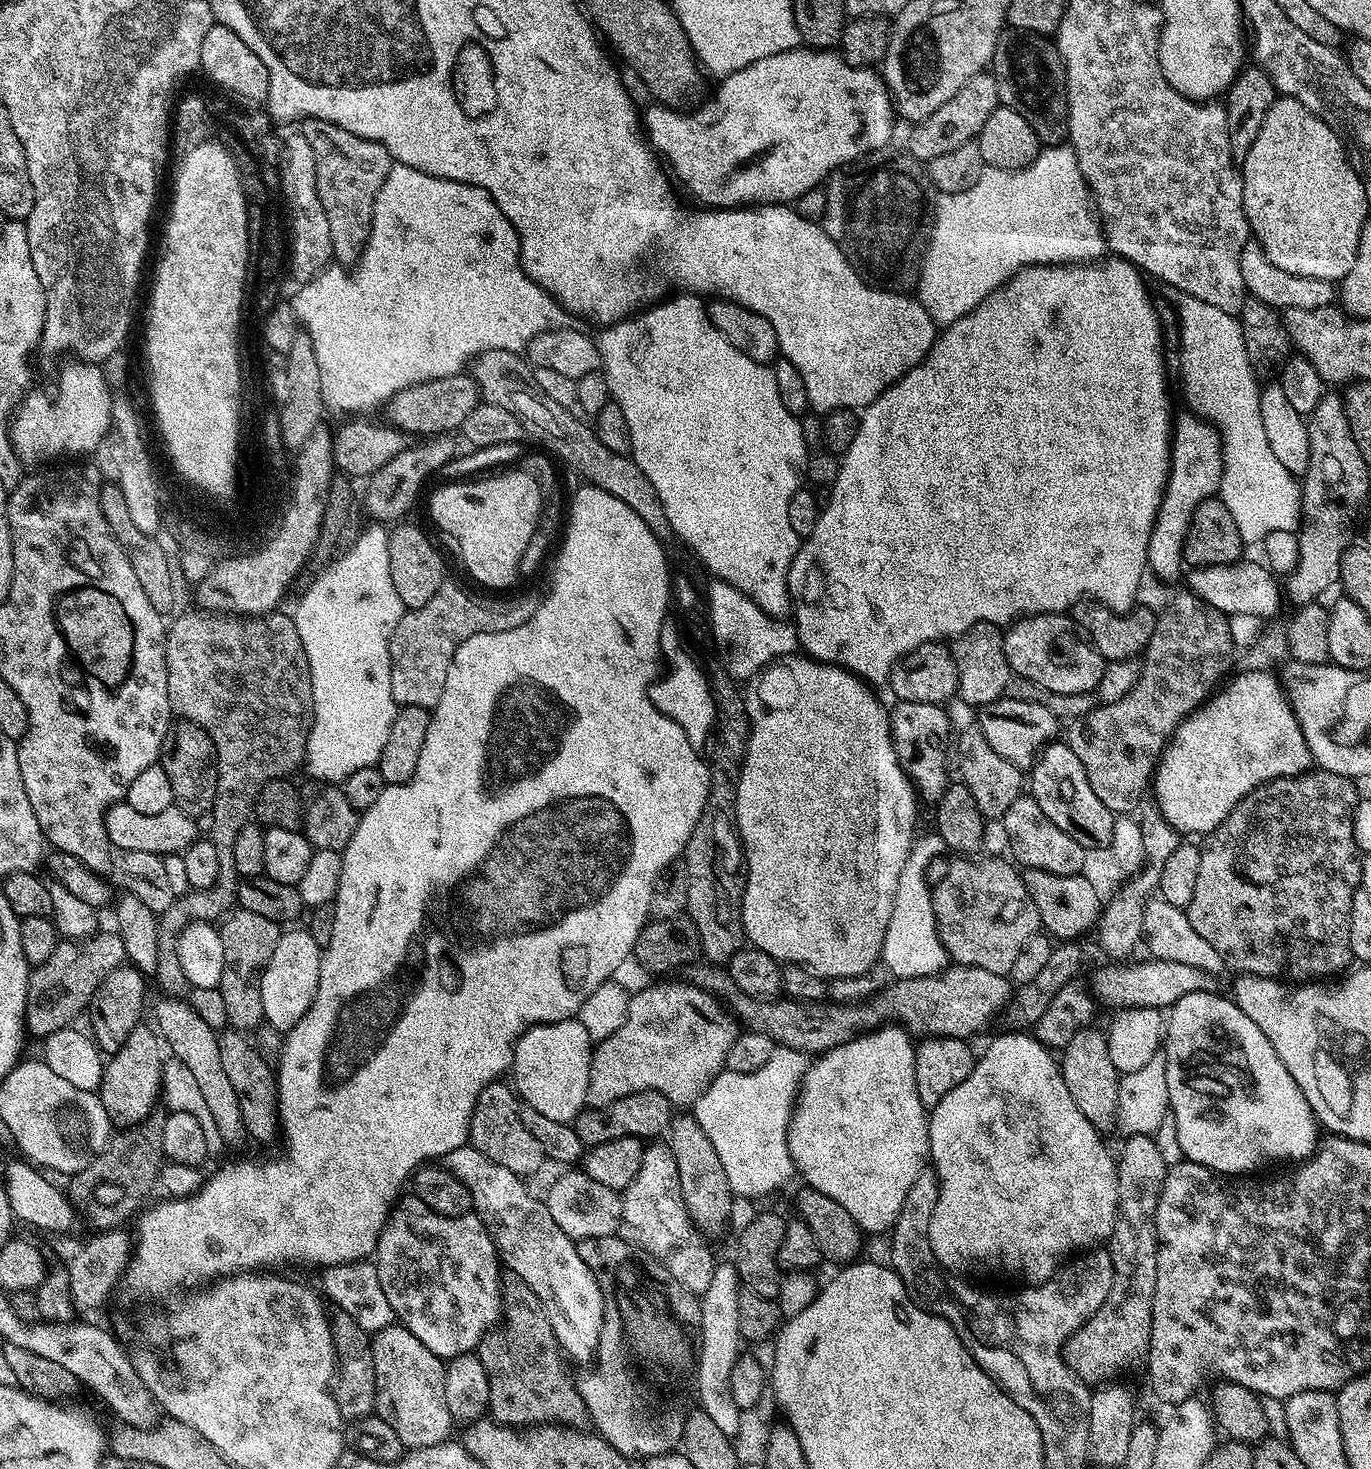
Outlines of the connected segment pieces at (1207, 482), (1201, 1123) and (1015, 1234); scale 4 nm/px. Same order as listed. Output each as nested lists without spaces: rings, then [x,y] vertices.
[[[1177,415],[1172,430],[1172,462],[1168,465],[1168,481],[1164,487],[1164,497],[1160,503],[1160,509],[1156,515],[1156,521],[1150,534],[1150,546],[1148,547],[1148,568],[1160,580],[1176,580],[1180,576],[1180,564],[1184,560],[1184,545],[1188,523],[1192,517],[1192,511],[1204,500],[1213,499],[1220,491],[1220,479],[1224,469],[1224,451],[1220,445],[1220,434],[1213,424],[1195,415]]]
[[[1214,992],[1186,994],[1171,1006],[1166,1016],[1162,1051],[1166,1062],[1166,1090],[1171,1123],[1176,1123],[1180,1156],[1229,1178],[1252,1174],[1260,1160],[1303,1162],[1316,1151],[1318,1121],[1306,1094],[1274,1054],[1266,1034],[1242,1014],[1235,999]]]
[[[1012,1030],[1009,1036],[1000,1036],[972,1065],[972,1072],[938,1106],[930,1109],[928,1118],[928,1150],[931,1163],[937,1178],[940,1179],[938,1206],[934,1206],[934,1214],[930,1218],[930,1246],[945,1270],[955,1274],[966,1272],[1001,1272],[1012,1280],[1021,1280],[1020,1284],[1031,1286],[1041,1284],[1055,1276],[1058,1269],[1073,1254],[1095,1249],[1103,1245],[1112,1235],[1112,1223],[1116,1220],[1118,1206],[1118,1182],[1116,1181],[1116,1160],[1108,1153],[1104,1145],[1105,1137],[1074,1106],[1074,1098],[1070,1098],[1070,1090],[1066,1090],[1066,1082],[1060,1073],[1057,1057],[1045,1048],[1035,1035],[1025,1034],[1020,1030]]]

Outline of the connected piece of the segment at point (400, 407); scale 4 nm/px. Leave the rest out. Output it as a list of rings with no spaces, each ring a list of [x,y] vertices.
[[[461,374],[458,376],[447,376],[430,382],[412,384],[406,390],[402,390],[390,401],[392,408],[391,423],[399,431],[411,434],[416,438],[427,438],[441,434],[452,434],[463,429],[470,410],[474,410],[481,403],[480,391],[476,381],[471,375]]]

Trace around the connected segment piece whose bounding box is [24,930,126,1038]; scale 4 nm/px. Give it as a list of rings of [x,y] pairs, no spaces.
[[[100,930],[79,942],[65,939],[57,943],[54,954],[44,964],[35,965],[28,973],[28,993],[24,1022],[29,1037],[43,1038],[73,1023],[76,1015],[83,1013],[92,1002],[98,986],[115,968],[125,963],[124,943],[112,930]]]

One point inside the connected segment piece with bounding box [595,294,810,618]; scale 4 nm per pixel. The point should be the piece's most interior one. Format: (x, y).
(707, 426)

